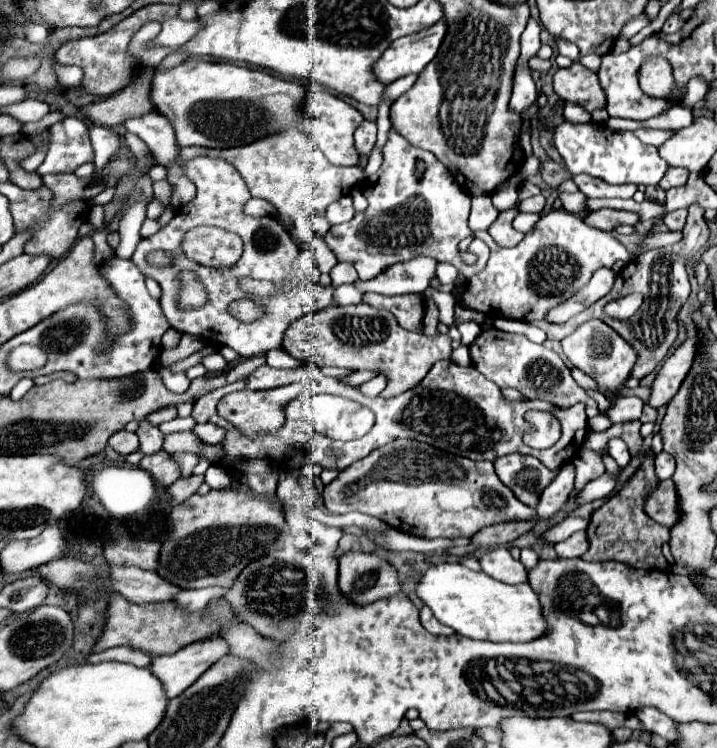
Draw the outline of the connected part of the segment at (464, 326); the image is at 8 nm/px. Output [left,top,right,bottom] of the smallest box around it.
[458,321,480,345]

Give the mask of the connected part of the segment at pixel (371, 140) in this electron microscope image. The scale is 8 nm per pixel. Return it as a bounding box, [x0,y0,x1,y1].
[354,121,376,155]

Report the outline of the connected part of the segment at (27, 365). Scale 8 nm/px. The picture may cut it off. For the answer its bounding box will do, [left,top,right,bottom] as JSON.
[8,345,46,371]

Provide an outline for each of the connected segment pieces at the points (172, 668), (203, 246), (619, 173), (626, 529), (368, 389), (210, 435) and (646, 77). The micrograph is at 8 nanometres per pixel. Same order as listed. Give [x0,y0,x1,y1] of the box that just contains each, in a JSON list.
[[150,637,228,697],[182,227,242,267],[552,121,668,185],[582,451,670,569],[358,375,386,397],[192,423,226,445],[638,55,674,97]]

